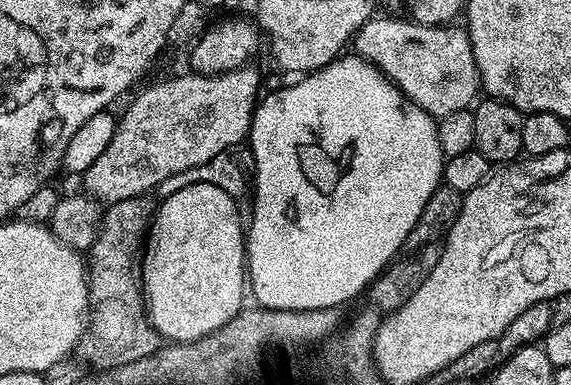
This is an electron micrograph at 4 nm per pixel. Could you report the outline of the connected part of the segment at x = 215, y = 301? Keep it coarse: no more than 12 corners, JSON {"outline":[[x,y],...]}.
{"outline":[[211,183],[164,198],[143,249],[148,321],[203,339],[247,297],[247,233]]}

